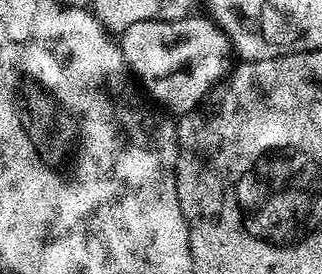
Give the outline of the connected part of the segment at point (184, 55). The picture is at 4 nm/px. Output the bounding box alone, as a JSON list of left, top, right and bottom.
[120,16,232,116]

